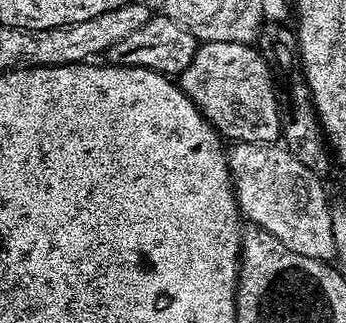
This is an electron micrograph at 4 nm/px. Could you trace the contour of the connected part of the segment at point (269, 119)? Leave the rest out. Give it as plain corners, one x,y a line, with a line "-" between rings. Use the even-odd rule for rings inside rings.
248,42
200,43
195,58
180,74
179,85
222,139
273,144
281,138
282,103
275,75
256,45

